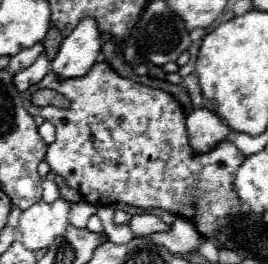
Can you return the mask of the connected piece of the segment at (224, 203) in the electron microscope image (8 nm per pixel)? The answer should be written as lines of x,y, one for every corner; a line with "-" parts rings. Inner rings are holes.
98,61
90,73
76,79
64,79
56,77
56,73
48,73
38,85
32,85
22,95
22,101
30,115
40,115
56,127
56,141
48,145
46,151
46,163
50,165
50,171
64,177
68,185
78,189
88,203
96,207
126,203
140,209
166,209
192,221
198,233
216,245
218,241
214,239
214,233
218,225
224,225
230,217
240,213
240,197
236,197
234,181
236,169
242,165
244,155
230,141
220,143
216,149
204,155
192,155
182,105
170,93
122,77
112,69
112,65
-
36,89
54,89
62,93
70,101
70,107
34,107
30,103
30,95

